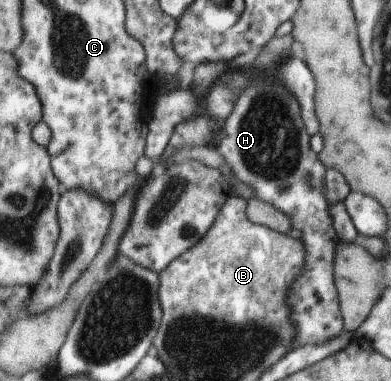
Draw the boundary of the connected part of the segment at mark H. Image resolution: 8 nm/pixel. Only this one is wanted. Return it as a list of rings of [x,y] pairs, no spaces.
[[[276,35],[271,41],[267,42],[266,46],[261,48],[261,52],[257,54],[257,58],[255,58],[254,64],[254,79],[250,80],[250,87],[247,87],[242,94],[237,96],[237,102],[235,102],[235,108],[227,118],[225,122],[224,132],[225,135],[222,136],[221,142],[218,144],[218,152],[222,154],[222,156],[226,160],[227,166],[229,166],[230,170],[237,176],[238,180],[241,180],[243,183],[247,185],[251,185],[254,189],[254,196],[269,205],[272,205],[275,209],[281,210],[292,223],[292,228],[301,230],[302,242],[303,245],[306,246],[306,267],[304,268],[304,272],[302,275],[298,277],[292,284],[290,288],[290,292],[288,293],[287,303],[291,306],[292,316],[294,317],[294,324],[296,325],[296,338],[292,343],[291,350],[295,350],[298,347],[304,345],[317,345],[326,343],[330,339],[334,339],[335,337],[339,337],[343,330],[345,330],[345,322],[342,320],[342,310],[341,310],[341,298],[338,296],[338,288],[337,283],[334,277],[334,260],[335,254],[337,252],[337,245],[339,244],[340,238],[338,237],[337,230],[334,228],[333,220],[329,214],[329,203],[326,198],[325,193],[325,184],[324,177],[326,176],[326,166],[322,164],[321,158],[318,157],[318,154],[311,149],[310,146],[310,134],[307,133],[305,129],[302,117],[301,117],[301,108],[300,103],[295,95],[292,95],[288,88],[284,86],[281,81],[278,81],[274,76],[273,72],[278,70],[280,65],[283,65],[291,56],[292,56],[292,43],[294,39],[291,35]]]

